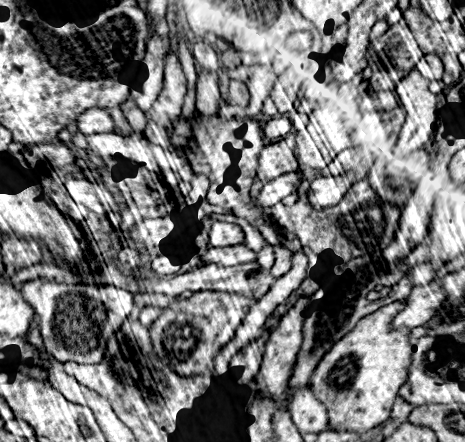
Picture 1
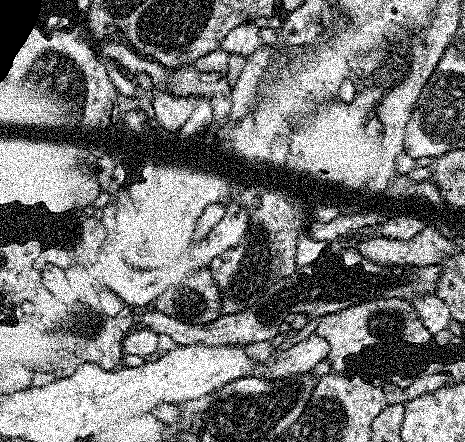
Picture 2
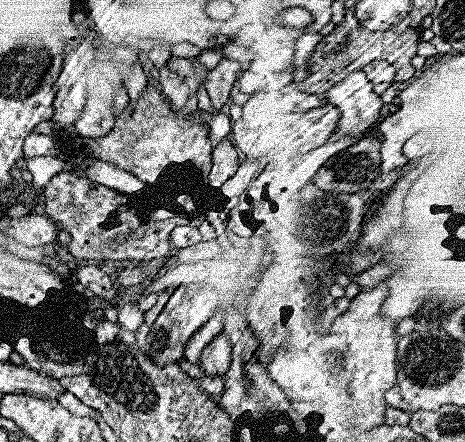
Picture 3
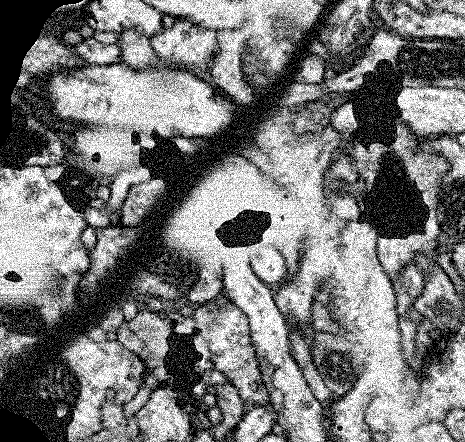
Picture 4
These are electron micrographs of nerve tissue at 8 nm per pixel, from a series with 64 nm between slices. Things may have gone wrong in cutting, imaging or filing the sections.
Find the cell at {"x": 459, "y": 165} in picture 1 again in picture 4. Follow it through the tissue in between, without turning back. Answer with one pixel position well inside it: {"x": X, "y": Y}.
{"x": 380, "y": 416}

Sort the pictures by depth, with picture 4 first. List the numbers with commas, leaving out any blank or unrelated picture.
4, 3, 1, 2

